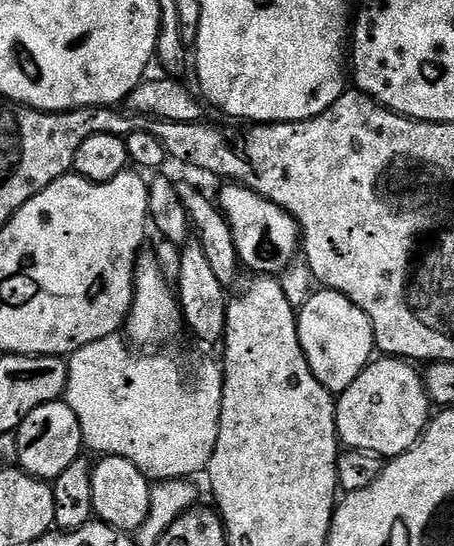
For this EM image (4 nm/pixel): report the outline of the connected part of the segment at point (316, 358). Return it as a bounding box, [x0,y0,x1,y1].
[298,290,377,394]

